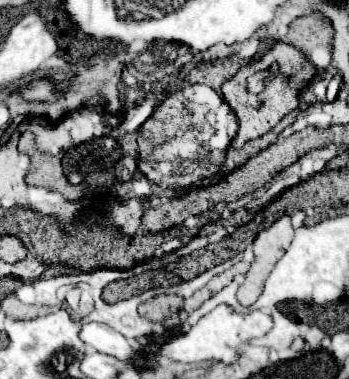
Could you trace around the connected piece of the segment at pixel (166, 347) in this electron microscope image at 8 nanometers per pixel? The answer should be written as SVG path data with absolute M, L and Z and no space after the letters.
M219 305L211 313L201 317L189 331L161 343L161 347L157 349L157 355L179 361L179 363L197 363L197 361L207 361L207 359L233 363L237 359L239 343L245 343L253 337L263 337L271 329L271 325L273 321L267 313L259 313L259 311L243 313L243 311L231 309L229 305Z

